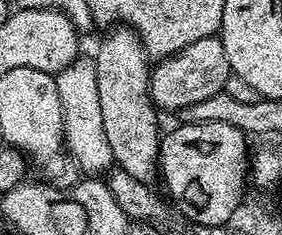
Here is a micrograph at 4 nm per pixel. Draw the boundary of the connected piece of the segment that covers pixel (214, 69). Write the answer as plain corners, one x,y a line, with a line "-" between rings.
218,36
197,39
197,43
189,43
189,47
177,51
172,57
162,58
156,65
150,70
150,87
152,103
159,111
164,109
178,111
193,103
201,103
201,99
209,99
209,95
222,93
226,90
227,78
232,76
229,59
225,59
225,47

